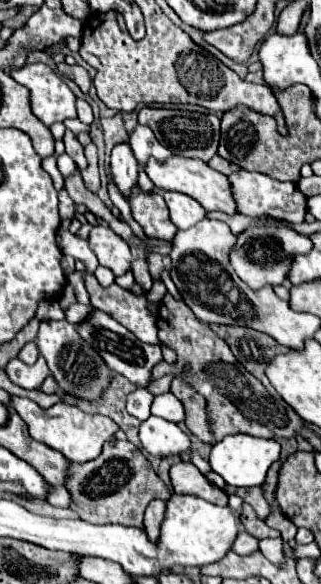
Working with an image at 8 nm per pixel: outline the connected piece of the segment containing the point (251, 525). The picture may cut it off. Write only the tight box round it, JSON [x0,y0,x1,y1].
[242,504,280,540]

